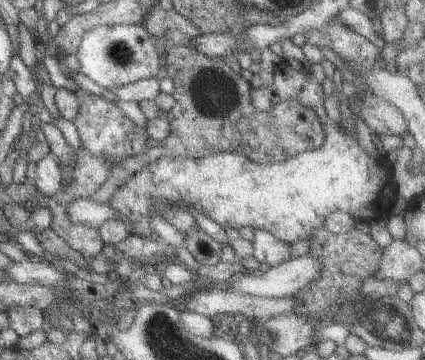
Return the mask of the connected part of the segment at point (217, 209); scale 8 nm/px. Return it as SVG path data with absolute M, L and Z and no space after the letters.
M276 70L274 80L268 86L252 87L250 90L254 108L261 111L269 111L282 100L298 100L312 108L318 114L320 124L324 128L324 142L320 148L304 151L288 160L272 164L257 163L246 158L242 153L232 151L202 155L200 158L164 155L143 167L127 181L120 182L108 204L134 226L134 235L139 237L139 241L143 238L161 240L161 237L151 228L150 220L152 216L164 218L160 212L163 205L174 205L185 211L186 206L194 206L202 216L217 222L224 230L248 228L248 226L259 228L270 232L286 244L294 244L298 240L314 236L316 228L324 227L326 218L338 210L348 212L357 221L369 222L388 215L397 194L392 189L392 180L386 178L388 172L380 168L378 160L360 146L357 135L352 130L328 118L323 107L323 94L322 84L308 80L306 72L300 70L297 70L296 74L286 74L286 72Z

